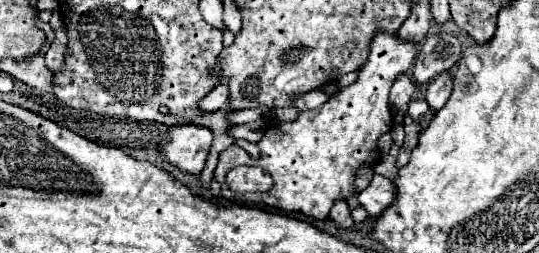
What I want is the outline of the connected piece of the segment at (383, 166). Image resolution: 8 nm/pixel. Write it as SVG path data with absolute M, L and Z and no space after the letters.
M390 154L384 155L380 162L374 167L374 172L385 176L392 181L395 180L398 172L396 158Z

